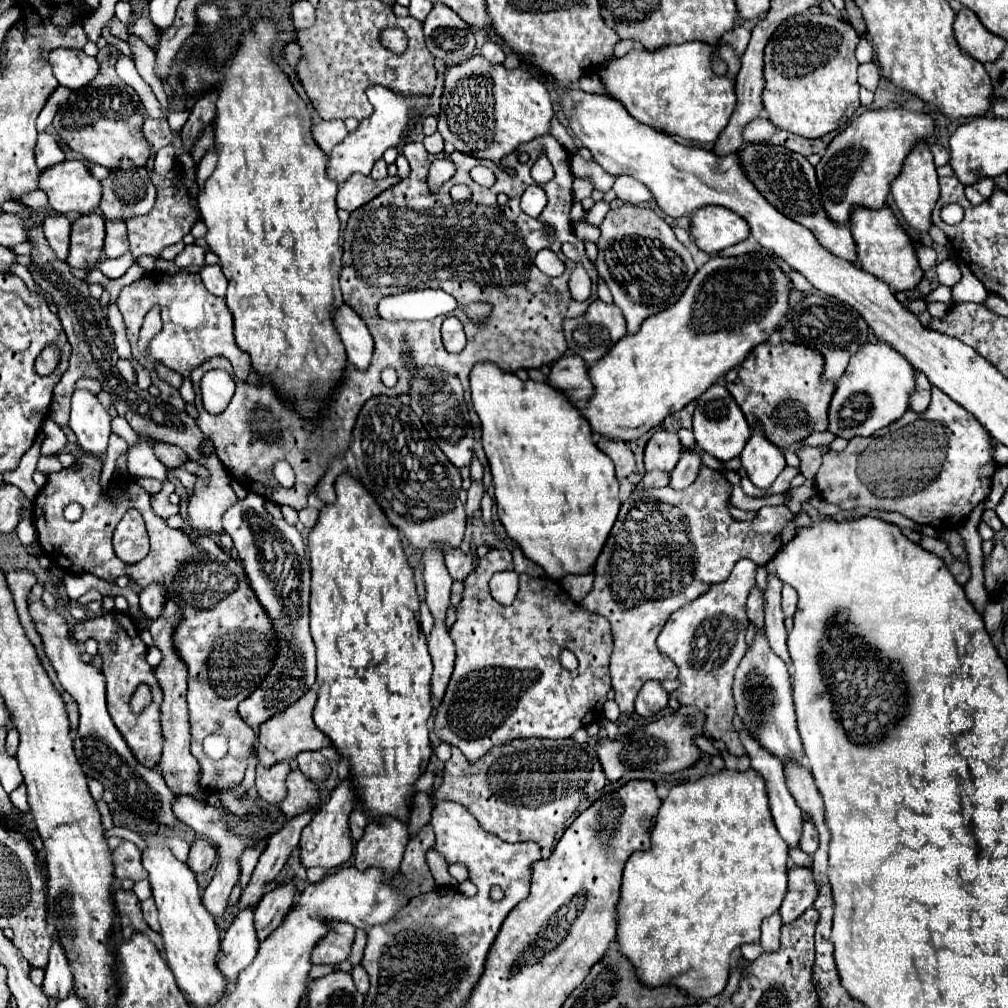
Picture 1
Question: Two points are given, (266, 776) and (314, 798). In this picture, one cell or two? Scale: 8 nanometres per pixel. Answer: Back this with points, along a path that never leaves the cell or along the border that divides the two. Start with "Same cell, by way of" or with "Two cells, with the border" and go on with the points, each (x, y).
Two cells, with the border (277, 807), (284, 800), (285, 778), (288, 776), (288, 773), (291, 770)

